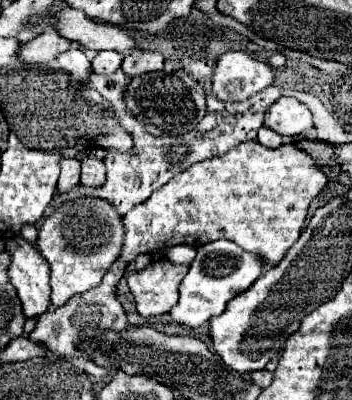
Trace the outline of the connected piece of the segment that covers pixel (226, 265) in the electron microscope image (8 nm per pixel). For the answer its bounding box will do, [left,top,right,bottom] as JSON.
[170,238,266,328]

